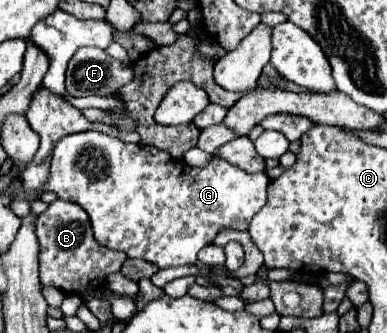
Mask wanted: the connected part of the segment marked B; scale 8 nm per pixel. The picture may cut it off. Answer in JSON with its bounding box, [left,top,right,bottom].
[35,200,127,294]

